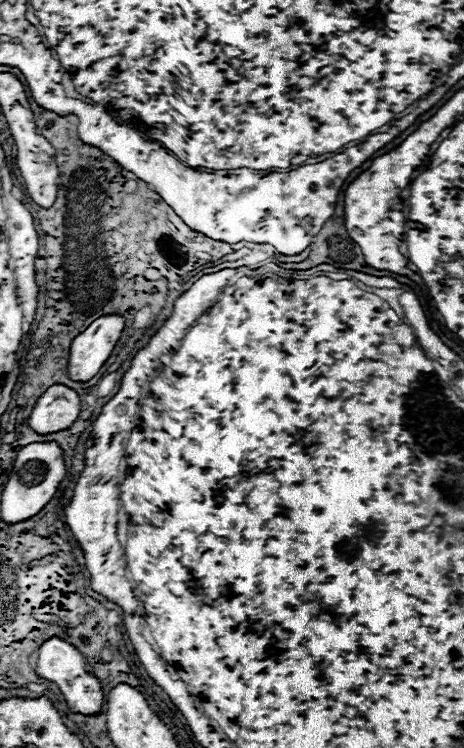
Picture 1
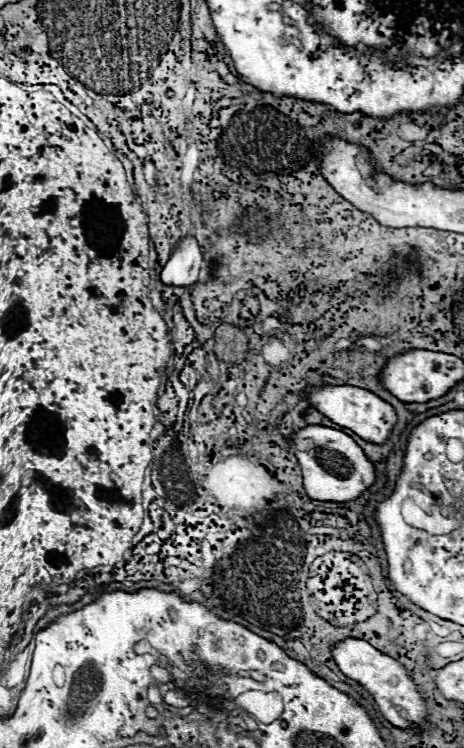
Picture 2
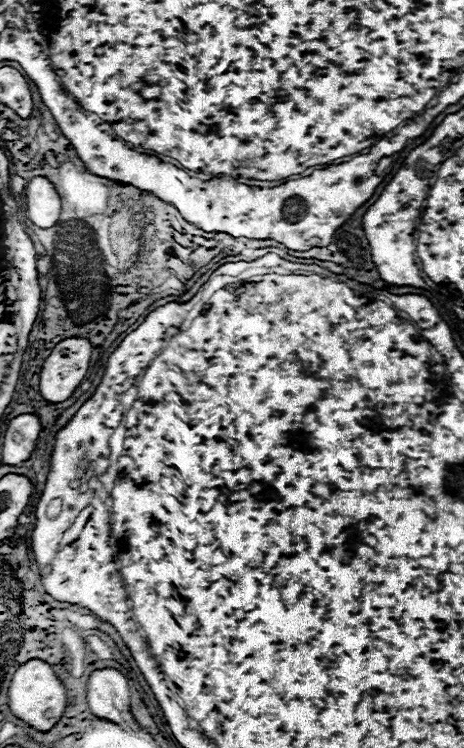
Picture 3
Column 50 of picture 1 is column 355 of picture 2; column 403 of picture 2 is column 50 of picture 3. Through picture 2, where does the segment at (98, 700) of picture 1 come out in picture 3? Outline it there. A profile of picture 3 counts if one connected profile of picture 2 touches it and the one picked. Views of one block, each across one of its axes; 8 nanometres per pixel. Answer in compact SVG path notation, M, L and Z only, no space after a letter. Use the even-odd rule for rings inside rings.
M32 658L28 662L24 662L12 682L10 682L10 692L8 692L8 702L10 702L10 710L14 712L14 716L22 718L24 722L28 722L30 726L46 732L50 730L64 714L66 710L66 688L60 682L60 678L54 674L52 666L48 662L42 662L38 658Z

